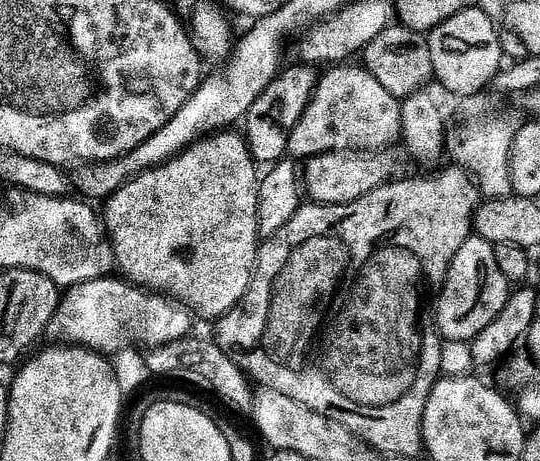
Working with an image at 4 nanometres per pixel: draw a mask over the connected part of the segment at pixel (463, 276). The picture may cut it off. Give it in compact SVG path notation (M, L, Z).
M475 234L462 242L462 250L454 254L446 282L438 294L434 309L434 328L445 341L465 340L471 342L502 314L510 295L510 285L506 274L498 267L496 245L486 242Z

